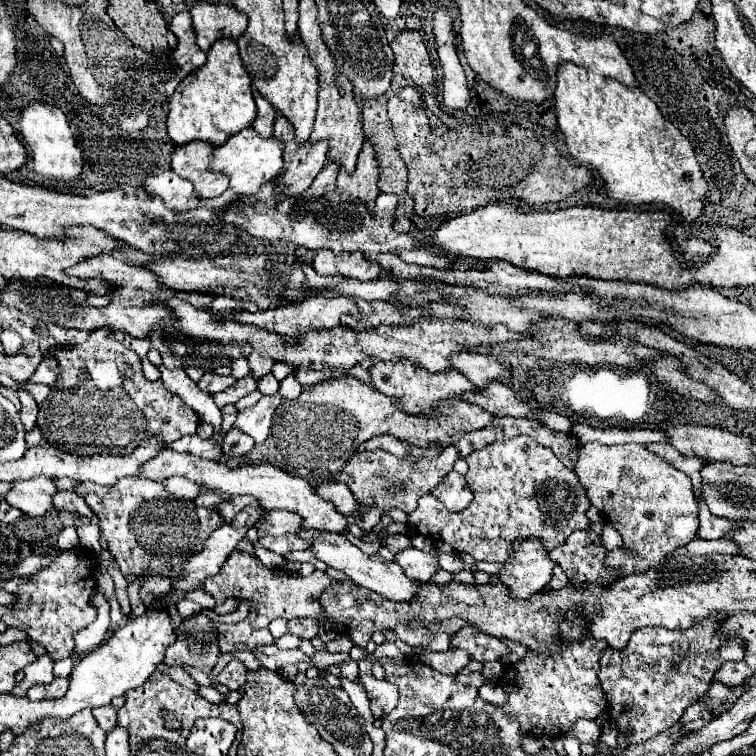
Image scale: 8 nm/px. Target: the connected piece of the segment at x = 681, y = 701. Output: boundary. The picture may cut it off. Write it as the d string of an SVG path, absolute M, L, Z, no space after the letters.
M720 616L700 620L688 630L640 628L622 650L604 650L598 678L608 700L608 716L618 724L620 732L628 726L634 730L630 738L632 744L642 744L674 726L686 706L704 696L722 662L742 660L742 642L726 640L720 634L718 624Z

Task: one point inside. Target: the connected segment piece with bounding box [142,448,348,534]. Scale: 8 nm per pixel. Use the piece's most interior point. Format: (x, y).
(277, 490)

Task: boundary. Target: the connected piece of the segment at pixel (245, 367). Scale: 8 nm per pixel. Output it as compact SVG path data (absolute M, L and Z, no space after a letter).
M244 357L234 360L232 362L231 369L231 375L236 379L244 378L250 374L248 361Z

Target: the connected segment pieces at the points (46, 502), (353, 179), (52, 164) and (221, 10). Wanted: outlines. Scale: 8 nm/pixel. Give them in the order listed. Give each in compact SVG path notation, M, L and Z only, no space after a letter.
M44 476L32 480L16 480L4 500L22 510L26 516L44 516L52 508L52 496L56 490L58 488L54 480Z
M366 140L358 156L356 170L352 174L348 172L338 174L338 192L348 192L350 196L360 198L366 206L372 208L372 204L380 194L376 186L378 176L380 176L380 166L376 160L376 150L372 146L372 140Z
M32 102L28 104L22 114L20 114L20 134L32 152L32 162L34 170L46 178L56 178L56 180L74 180L82 172L82 152L78 150L72 130L68 126L68 120L64 112L56 106L50 104L38 104Z
M198 2L190 8L190 16L196 44L202 52L208 52L210 46L220 38L230 38L236 42L244 34L248 24L244 14L226 4Z

